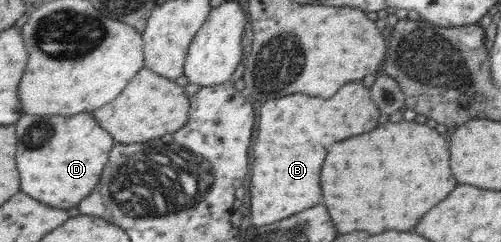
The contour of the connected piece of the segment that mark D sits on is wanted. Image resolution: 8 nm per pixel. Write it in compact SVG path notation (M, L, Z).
M90 112L74 116L22 116L16 122L16 164L20 170L20 188L32 198L45 205L66 209L77 207L84 196L88 196L100 182L100 174L108 162L110 150L114 146L112 136L100 128L100 124L90 116Z

